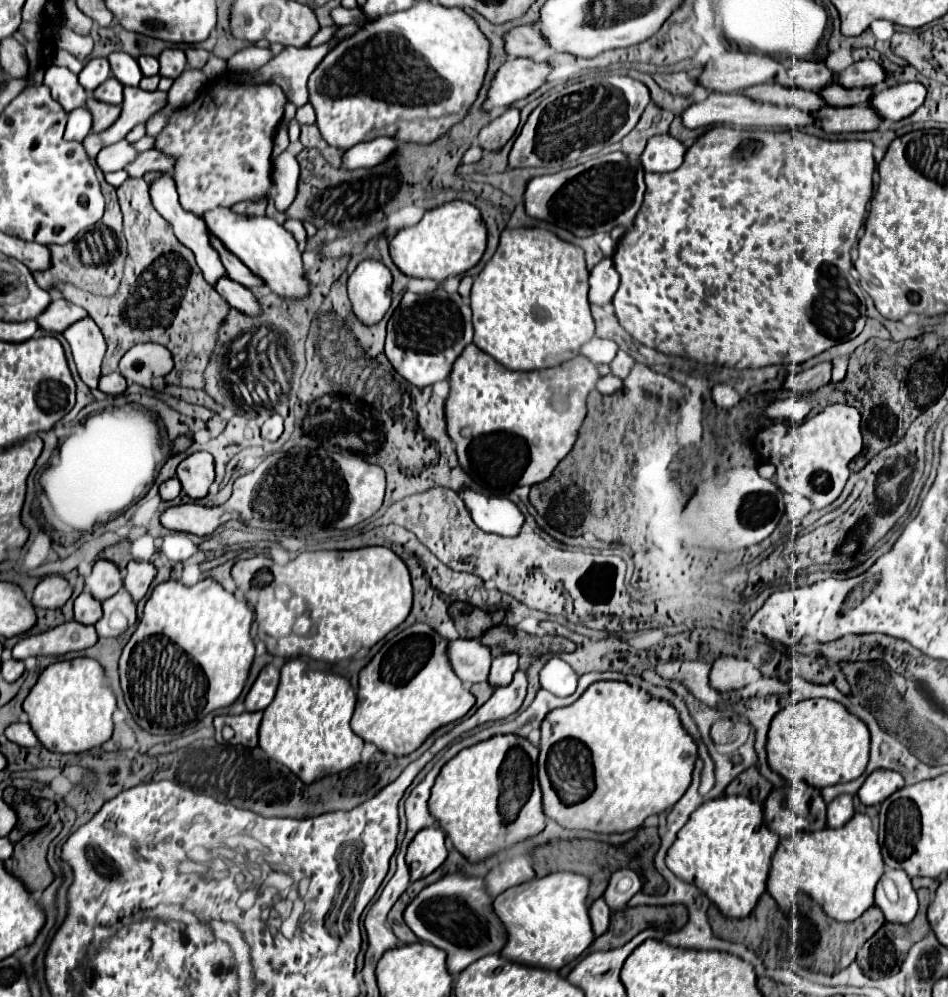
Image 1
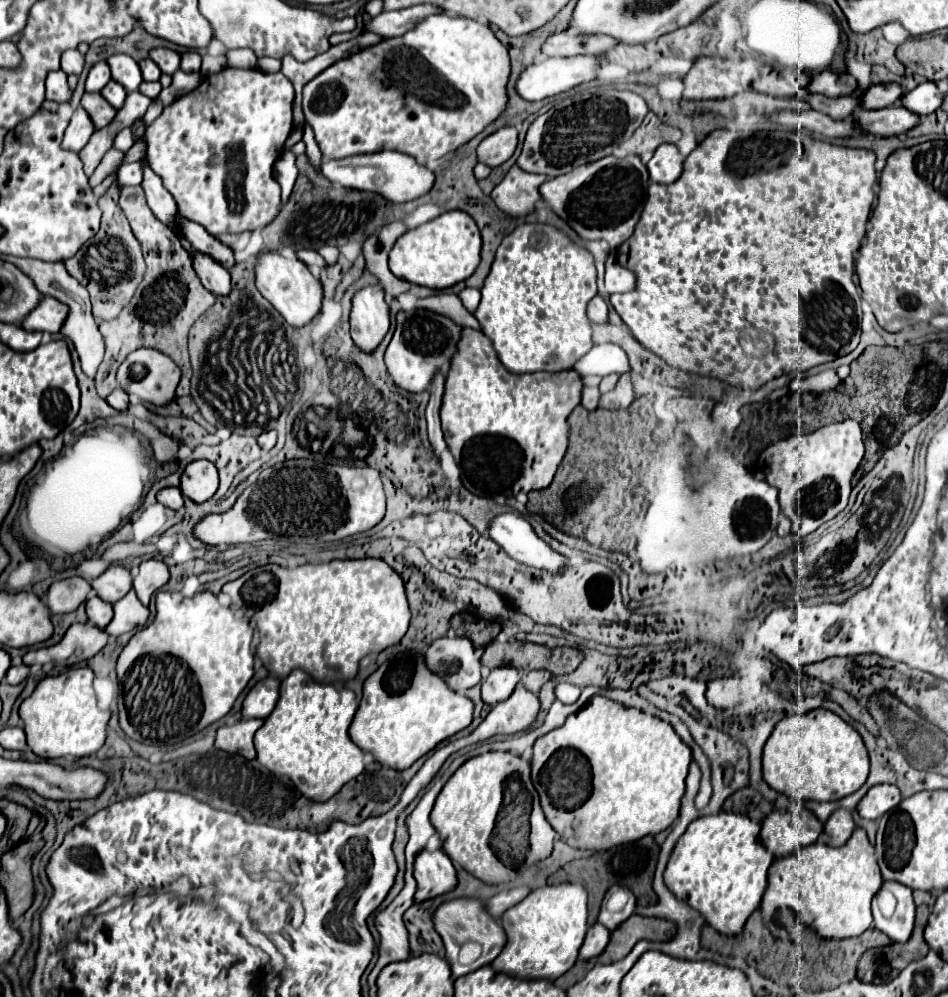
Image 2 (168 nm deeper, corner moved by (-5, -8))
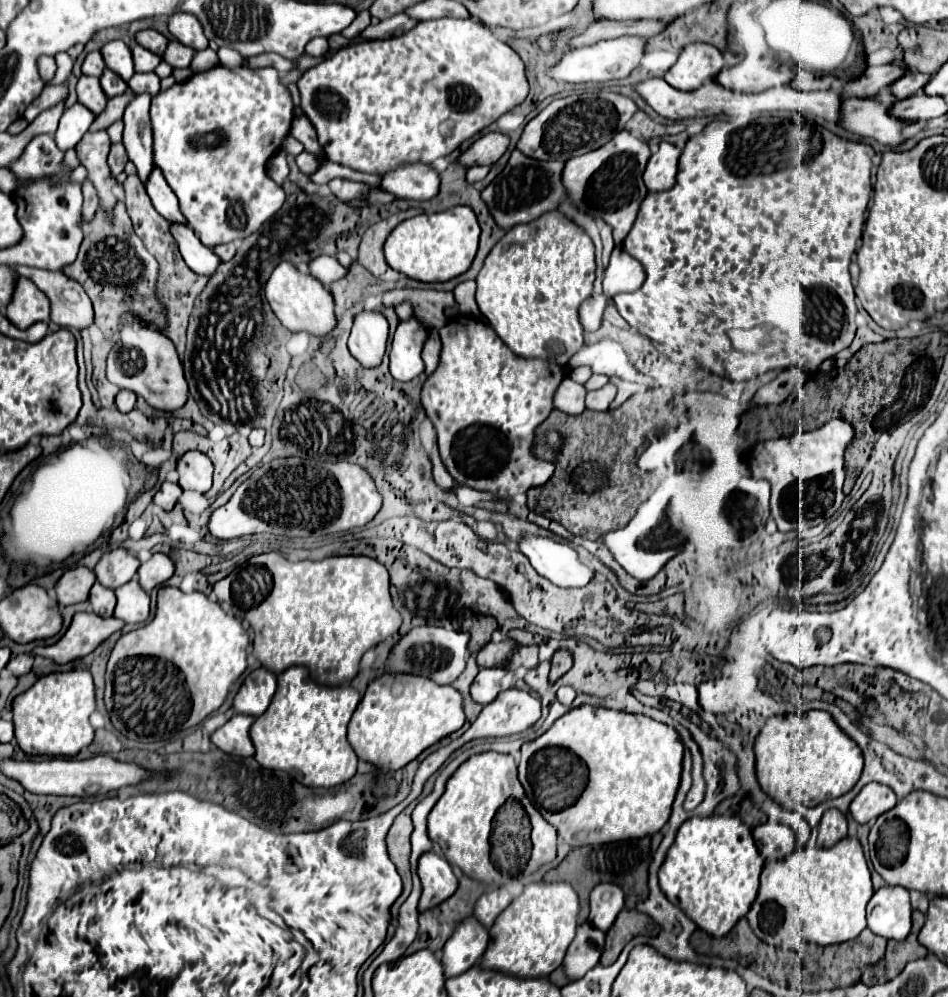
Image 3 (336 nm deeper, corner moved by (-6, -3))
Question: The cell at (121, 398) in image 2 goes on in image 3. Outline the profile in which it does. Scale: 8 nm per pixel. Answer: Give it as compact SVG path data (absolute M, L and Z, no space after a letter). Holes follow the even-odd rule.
M119 391L119 395L115 397L115 405L117 405L117 409L121 411L121 413L129 413L133 407L135 407L135 393L131 393L131 391Z

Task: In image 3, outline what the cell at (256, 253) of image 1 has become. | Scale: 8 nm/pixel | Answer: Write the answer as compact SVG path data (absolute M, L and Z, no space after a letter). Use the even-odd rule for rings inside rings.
M279 263L275 267L275 271L271 273L265 285L265 295L273 313L281 321L281 325L293 333L305 331L315 337L325 337L337 325L337 319L333 313L333 295L325 291L325 287L315 277L299 273L291 263Z

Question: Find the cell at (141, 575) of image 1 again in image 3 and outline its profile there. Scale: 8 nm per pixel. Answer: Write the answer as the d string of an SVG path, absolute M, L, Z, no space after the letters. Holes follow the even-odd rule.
M155 553L149 561L141 563L137 575L139 575L141 587L149 593L153 587L163 585L173 575L173 571L175 571L173 561L163 553Z

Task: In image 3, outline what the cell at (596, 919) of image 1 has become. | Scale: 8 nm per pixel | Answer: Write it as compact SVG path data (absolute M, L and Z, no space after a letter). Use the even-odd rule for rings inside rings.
M583 923L577 927L577 935L563 959L563 971L569 981L581 979L589 969L593 969L599 963L603 943L605 933L593 927L591 923Z

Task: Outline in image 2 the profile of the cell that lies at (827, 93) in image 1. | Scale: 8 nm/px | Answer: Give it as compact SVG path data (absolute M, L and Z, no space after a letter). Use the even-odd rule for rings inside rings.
M872 84L860 96L860 106L868 110L878 110L884 106L892 106L902 98L904 90L900 84Z

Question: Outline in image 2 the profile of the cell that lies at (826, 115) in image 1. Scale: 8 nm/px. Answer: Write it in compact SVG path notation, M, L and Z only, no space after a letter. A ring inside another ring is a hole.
M890 106L890 108L882 108L882 110L864 110L860 108L860 112L852 114L854 122L860 126L862 132L872 134L872 136L898 136L908 132L910 128L914 128L918 124L918 116L908 112L902 106Z

